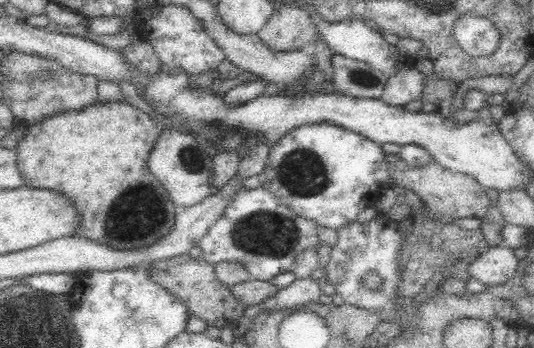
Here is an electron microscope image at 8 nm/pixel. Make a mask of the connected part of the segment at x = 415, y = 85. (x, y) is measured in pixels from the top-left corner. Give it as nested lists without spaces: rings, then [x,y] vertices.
[[[413,65],[411,67],[405,67],[403,71],[399,71],[397,75],[393,75],[385,87],[385,93],[383,93],[383,101],[391,107],[401,107],[409,101],[417,101],[423,87],[427,85],[429,79],[423,79],[421,71],[415,69]]]

